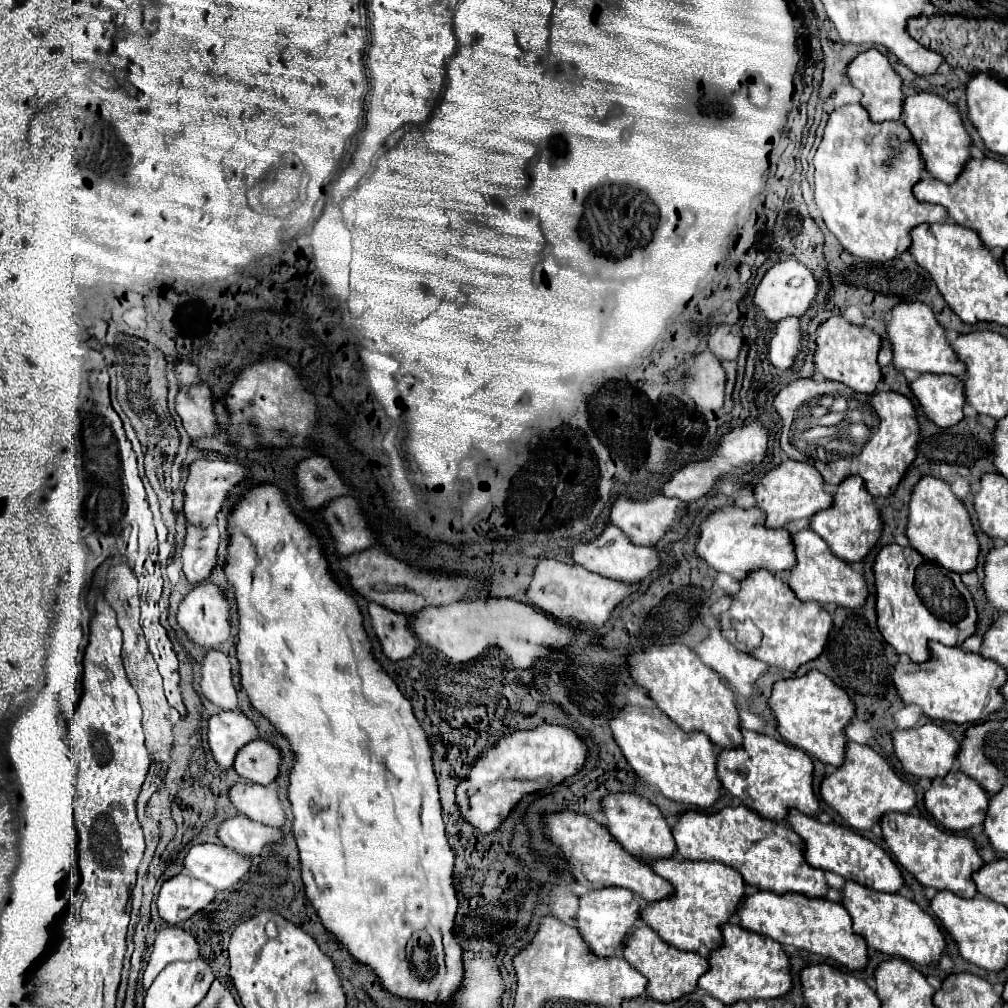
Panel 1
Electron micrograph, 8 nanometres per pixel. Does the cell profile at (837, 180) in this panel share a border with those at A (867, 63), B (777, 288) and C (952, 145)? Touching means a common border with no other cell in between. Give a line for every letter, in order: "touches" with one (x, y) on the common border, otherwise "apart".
A: touches (876, 121)
B: apart
C: touches (914, 143)

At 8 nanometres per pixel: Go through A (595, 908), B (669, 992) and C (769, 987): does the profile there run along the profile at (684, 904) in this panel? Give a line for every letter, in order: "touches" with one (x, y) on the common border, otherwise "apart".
A: touches (640, 912)
B: touches (665, 941)
C: touches (721, 936)

